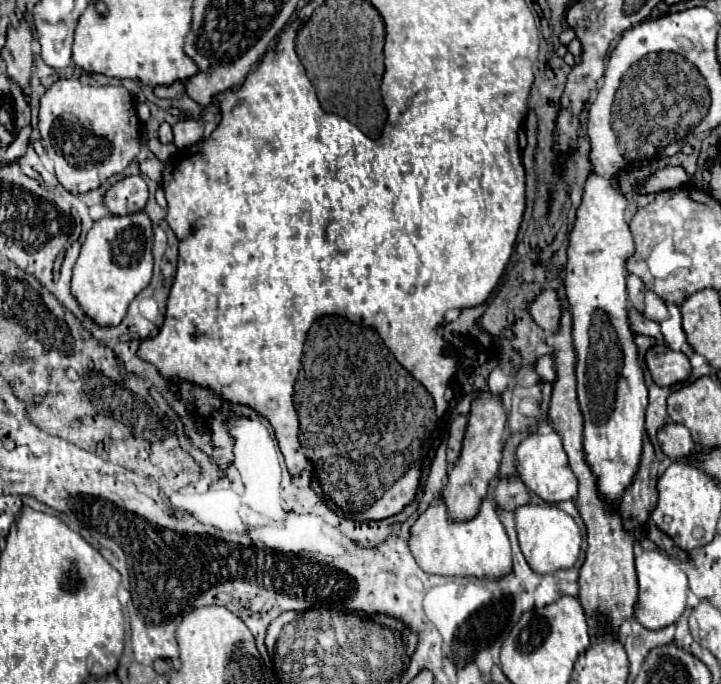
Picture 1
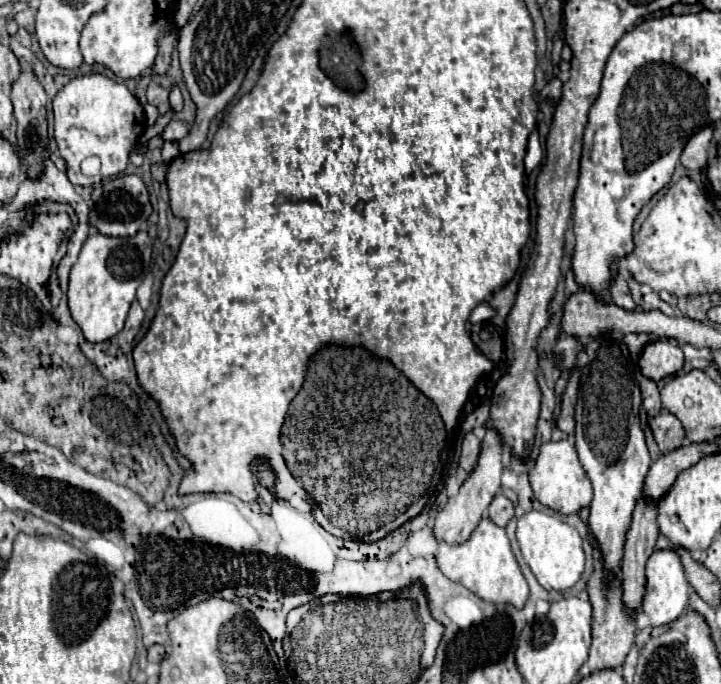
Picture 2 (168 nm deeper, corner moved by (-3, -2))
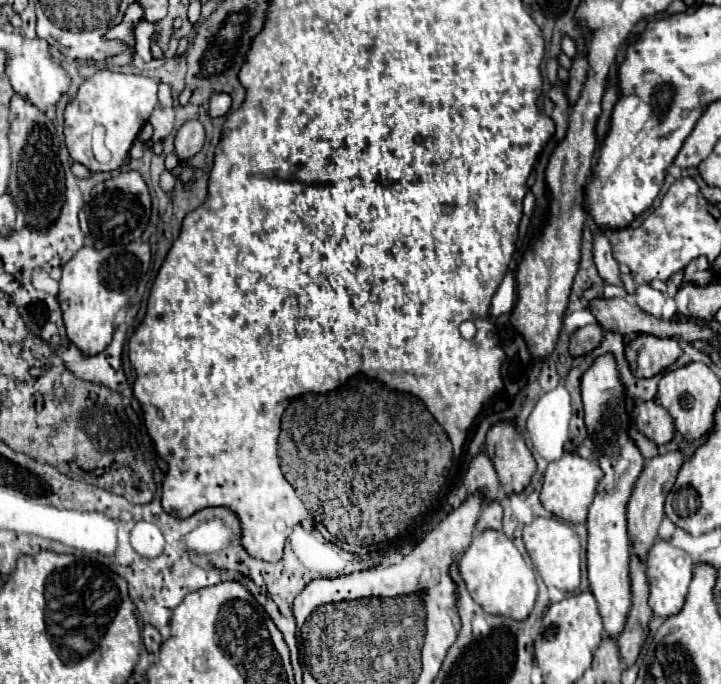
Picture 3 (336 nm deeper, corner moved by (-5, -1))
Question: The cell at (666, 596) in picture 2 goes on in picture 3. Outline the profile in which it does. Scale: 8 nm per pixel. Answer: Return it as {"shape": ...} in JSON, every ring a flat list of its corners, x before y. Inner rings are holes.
{"shape":[[656,542,648,550,646,576,648,576,648,584,650,584,650,608,652,608,654,616,668,618,672,614,678,614,684,606,688,584,692,580,692,560,690,560,688,552,676,548,668,542]]}

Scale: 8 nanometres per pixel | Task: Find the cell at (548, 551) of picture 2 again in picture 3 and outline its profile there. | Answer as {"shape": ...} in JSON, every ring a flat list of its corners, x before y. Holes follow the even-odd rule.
{"shape":[[534,518,532,524,524,526,524,544,536,572,548,588,574,592,580,586,580,538,566,522,558,518]]}

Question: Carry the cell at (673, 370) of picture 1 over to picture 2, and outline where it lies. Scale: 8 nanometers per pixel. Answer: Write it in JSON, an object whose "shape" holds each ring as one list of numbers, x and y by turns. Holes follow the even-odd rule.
{"shape":[[668,340,651,341,643,349,638,365,642,375,660,381,676,375,684,367,684,353]]}

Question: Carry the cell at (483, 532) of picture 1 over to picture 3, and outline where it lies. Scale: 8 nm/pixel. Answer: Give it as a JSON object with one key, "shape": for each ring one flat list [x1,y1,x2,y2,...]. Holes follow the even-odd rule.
{"shape":[[490,530,490,532,476,534,466,554,460,558,458,568,470,596,484,608,486,614,512,616,514,620,526,620,530,616,538,594,536,574,524,562,514,542,506,538,502,532]]}

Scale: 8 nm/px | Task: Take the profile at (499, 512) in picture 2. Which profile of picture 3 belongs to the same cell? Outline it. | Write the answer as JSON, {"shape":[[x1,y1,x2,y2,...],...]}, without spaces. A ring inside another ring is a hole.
{"shape":[[498,502,486,504,476,522,476,532,484,530,502,530,502,506]]}

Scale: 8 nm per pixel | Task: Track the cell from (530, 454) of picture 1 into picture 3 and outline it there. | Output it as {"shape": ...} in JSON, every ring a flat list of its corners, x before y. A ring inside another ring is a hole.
{"shape":[[566,452,558,462,552,462,544,474,544,486,542,486,542,494,540,494,540,502,544,504,544,508,548,512,552,512,554,516,558,516,564,522,586,522,586,514,588,514,588,506,594,500,596,494,596,486,600,482,600,478,604,476,602,468,592,462,586,460,578,454,570,454]]}

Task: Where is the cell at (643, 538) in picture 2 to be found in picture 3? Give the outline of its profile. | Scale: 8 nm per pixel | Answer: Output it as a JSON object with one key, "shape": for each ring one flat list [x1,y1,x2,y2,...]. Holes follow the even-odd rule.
{"shape":[[632,556,630,560,630,578,632,578,632,608,628,614,628,622,624,632,618,636,620,660,624,666,632,666,648,638,648,622,652,618,652,610,648,606,648,580,646,580,646,564]]}

